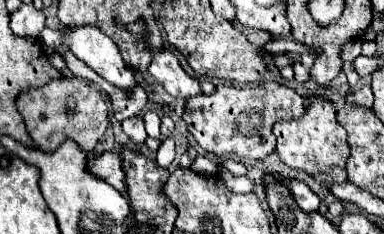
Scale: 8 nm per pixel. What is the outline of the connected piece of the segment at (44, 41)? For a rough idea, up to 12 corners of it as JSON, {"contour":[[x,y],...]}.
{"contour":[[91,24],[39,36],[47,54],[67,46],[117,88],[133,88],[119,48]]}

